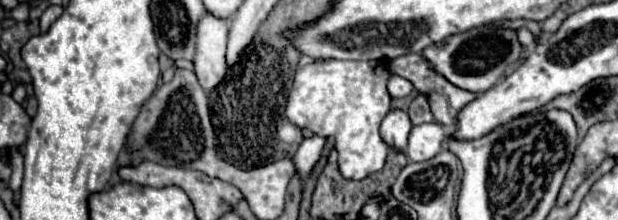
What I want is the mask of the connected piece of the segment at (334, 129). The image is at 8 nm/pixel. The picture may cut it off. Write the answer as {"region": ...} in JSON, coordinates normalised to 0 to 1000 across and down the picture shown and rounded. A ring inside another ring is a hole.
{"region":[[[617,273],[510,282],[484,309],[477,336],[461,518],[484,582],[542,627],[549,773],[560,814],[587,818],[623,755],[629,664],[613,609],[613,564],[633,500],[633,436],[626,418],[629,345],[633,327]]]}

